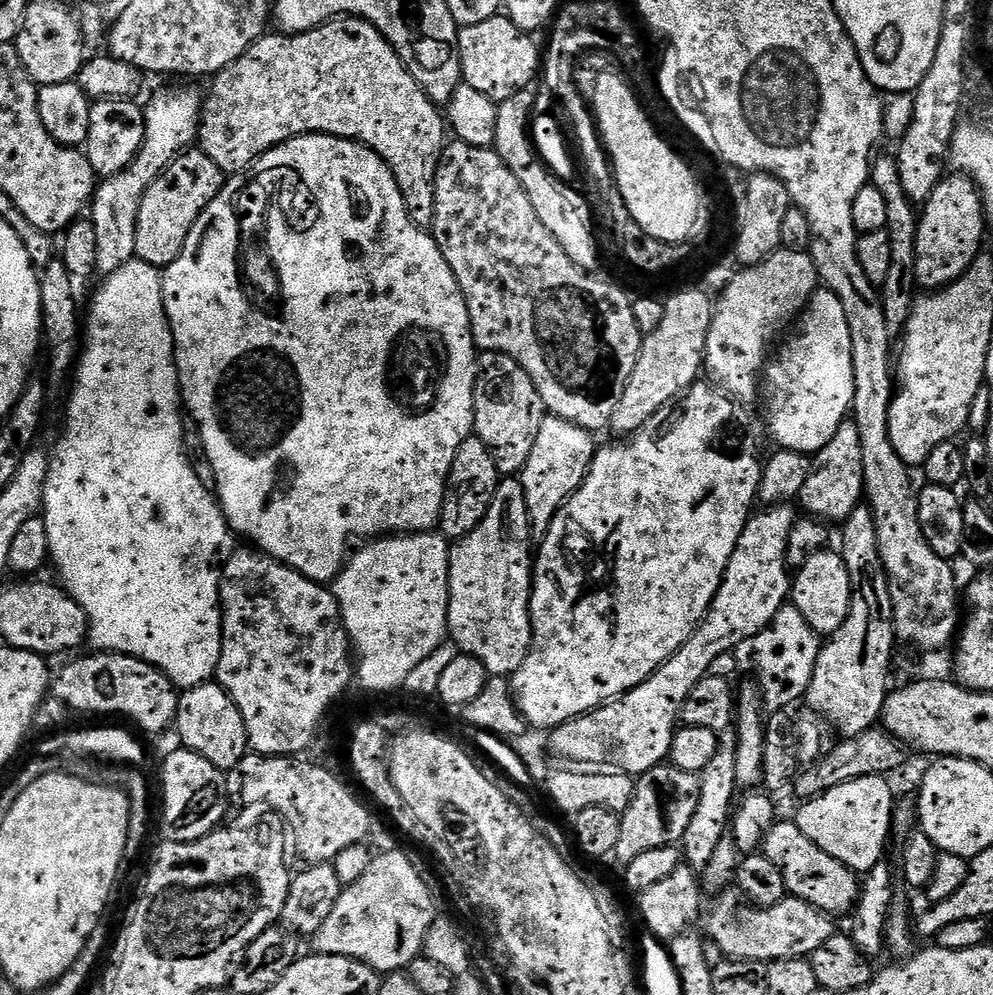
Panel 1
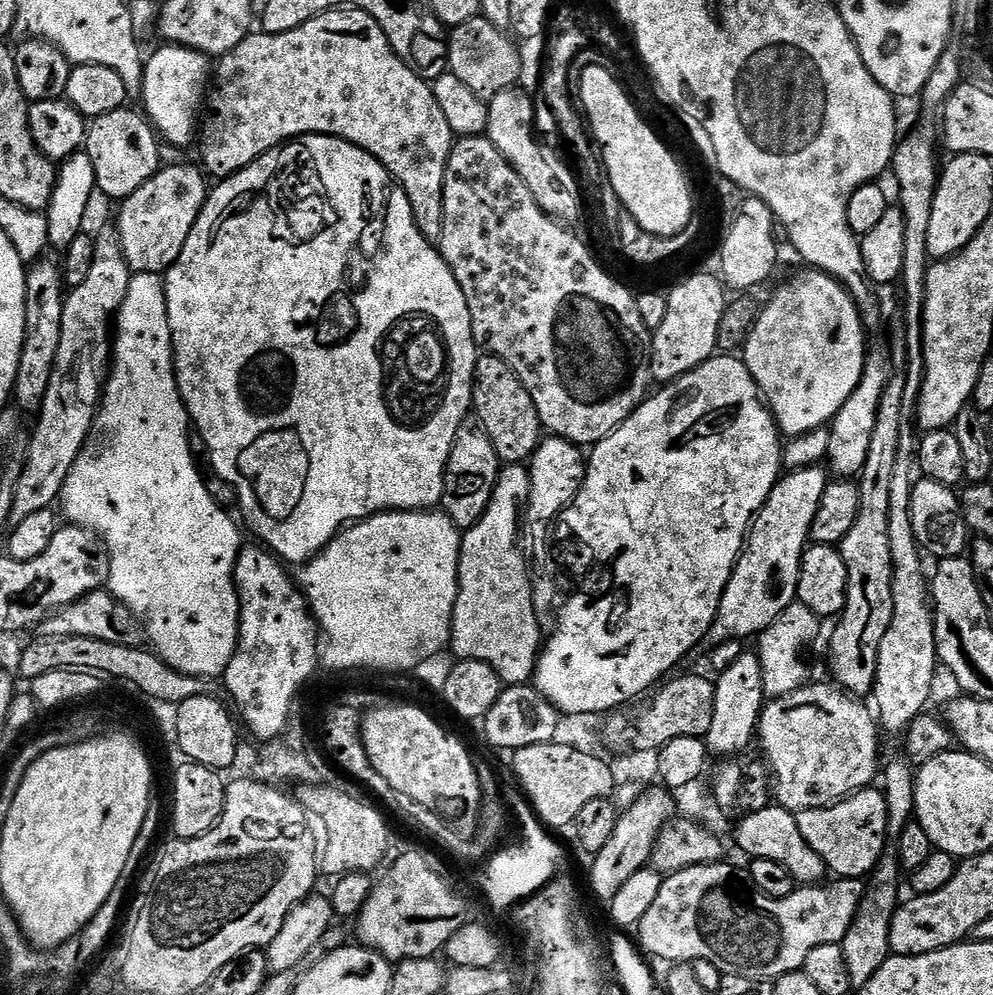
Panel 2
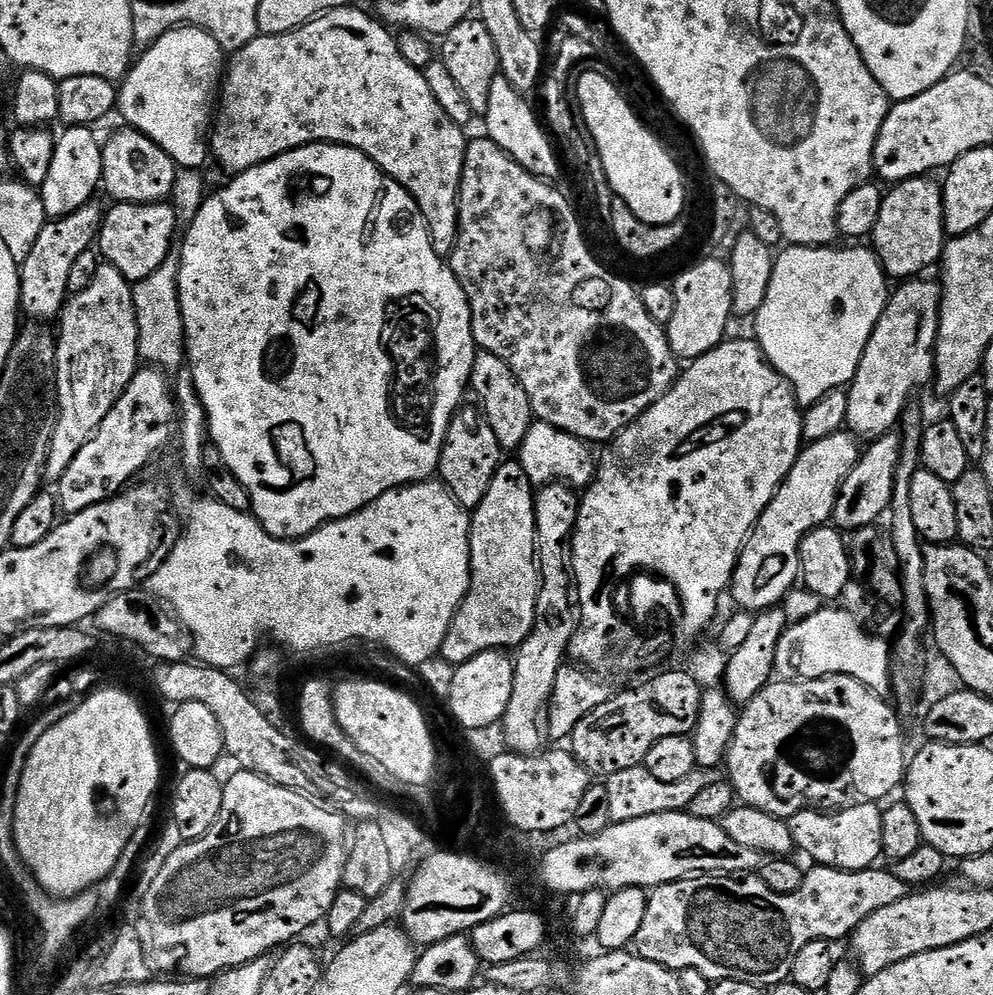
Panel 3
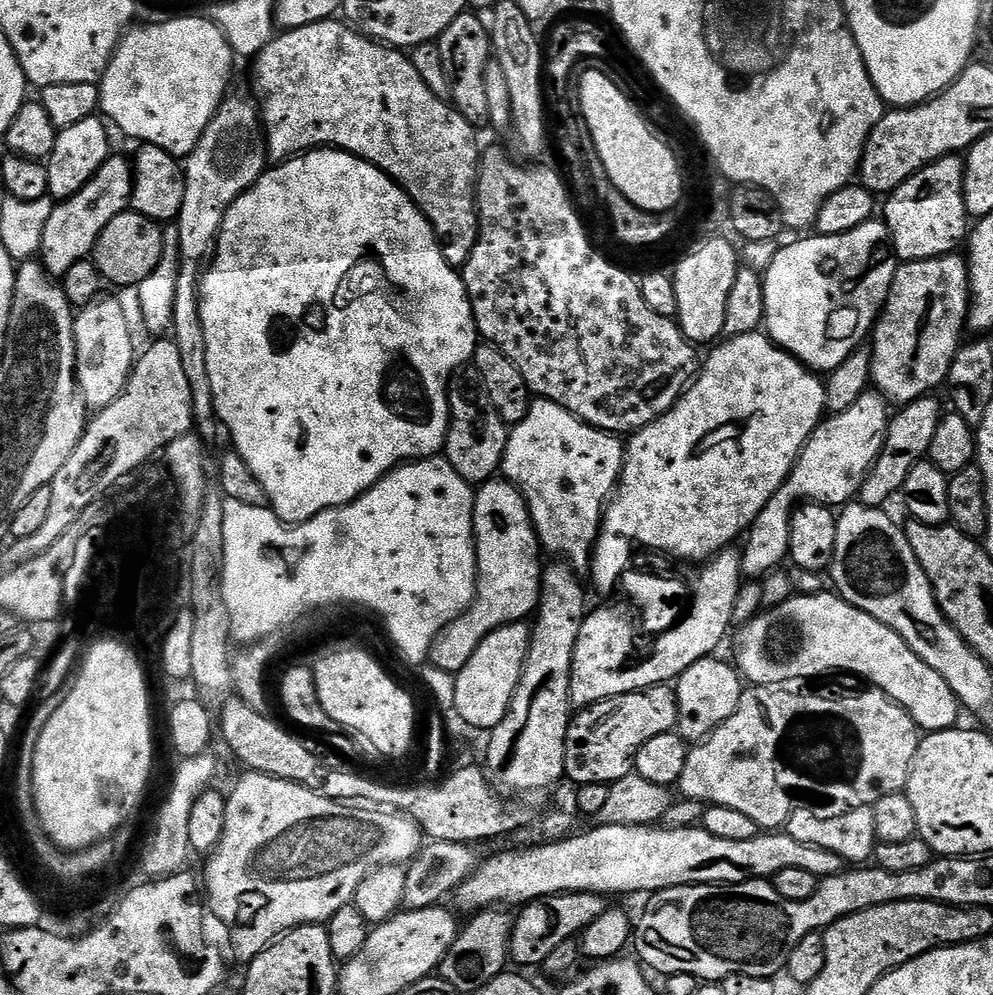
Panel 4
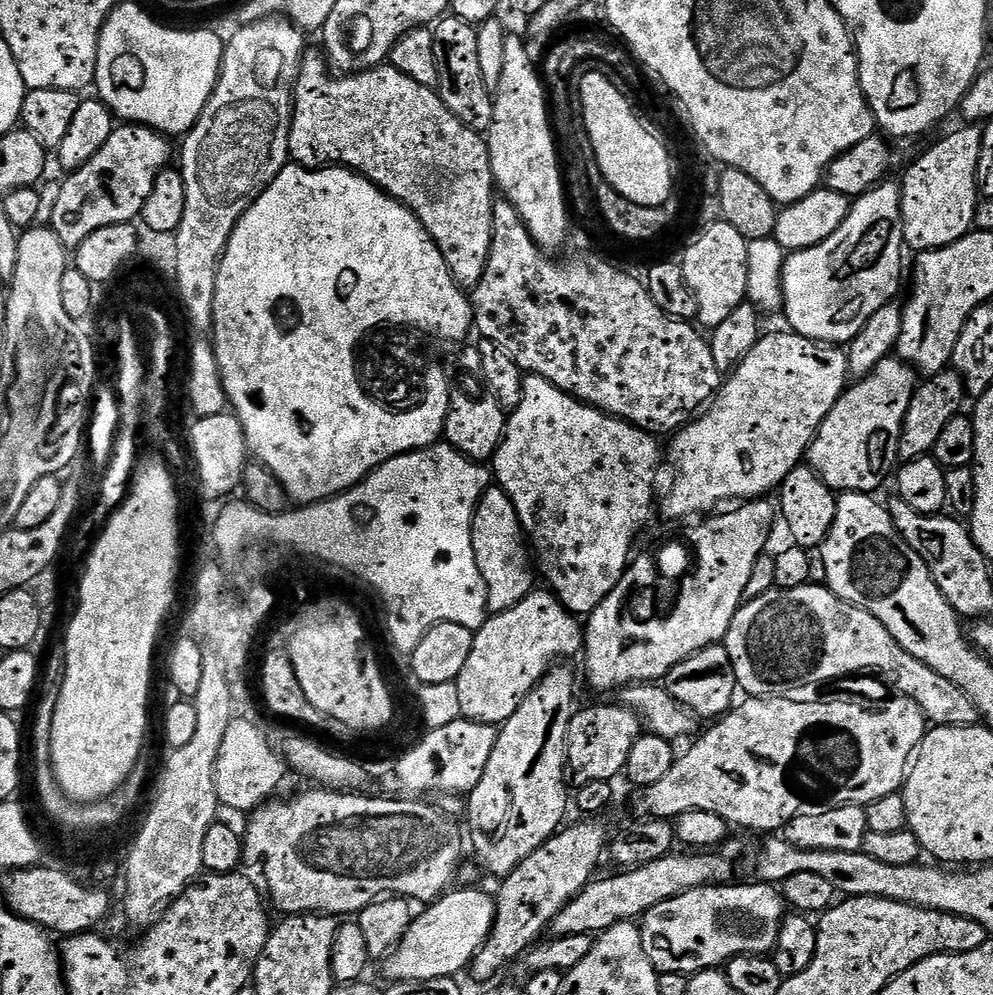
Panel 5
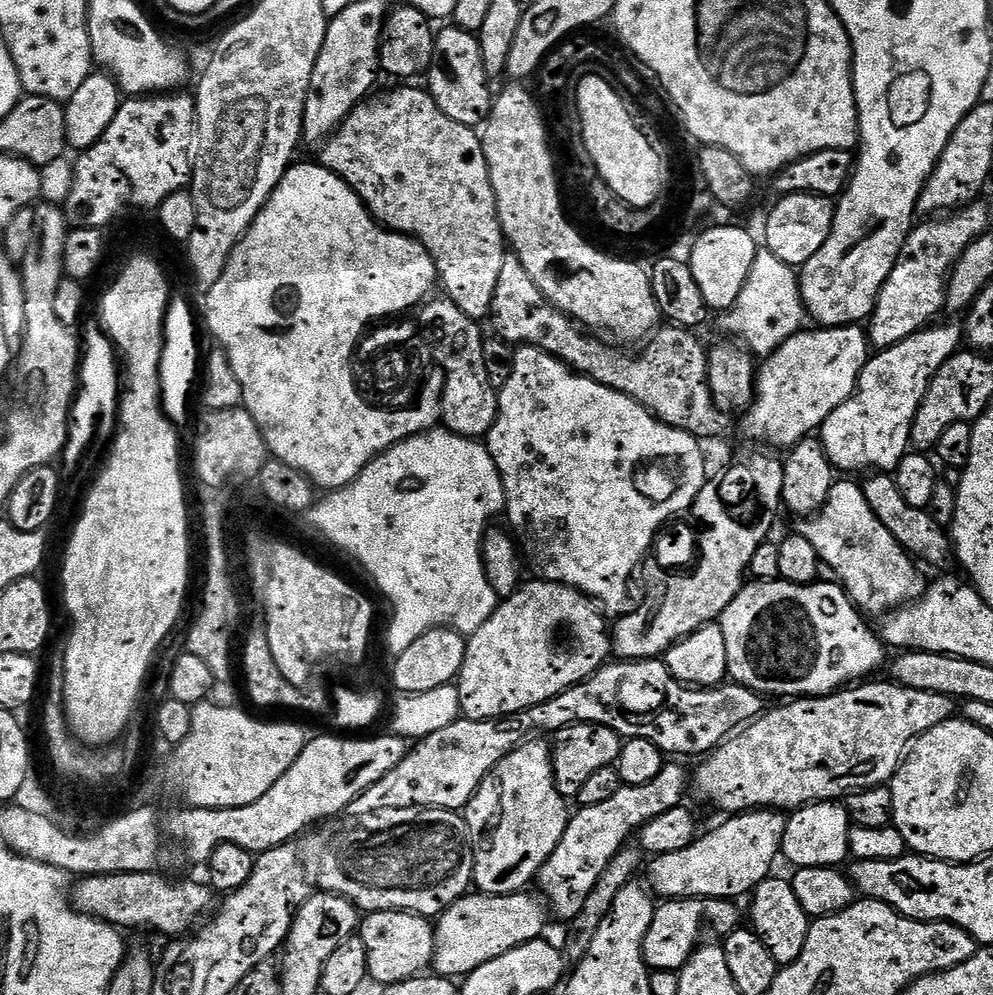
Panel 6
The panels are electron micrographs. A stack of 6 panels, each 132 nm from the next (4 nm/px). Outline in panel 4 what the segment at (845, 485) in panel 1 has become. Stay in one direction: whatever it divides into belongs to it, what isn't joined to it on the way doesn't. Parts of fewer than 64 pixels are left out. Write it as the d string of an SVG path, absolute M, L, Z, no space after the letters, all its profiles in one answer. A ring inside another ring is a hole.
M953 254L950 256L939 256L929 260L905 260L897 267L892 285L888 291L888 301L880 309L879 317L874 325L874 331L870 336L870 347L872 350L872 384L875 391L883 396L885 401L892 406L903 406L912 404L919 396L927 396L935 393L936 387L943 385L948 378L948 371L952 365L952 360L956 356L956 351L960 349L962 337L960 335L966 332L966 321L968 319L968 301L970 293L968 291L968 261L963 255Z

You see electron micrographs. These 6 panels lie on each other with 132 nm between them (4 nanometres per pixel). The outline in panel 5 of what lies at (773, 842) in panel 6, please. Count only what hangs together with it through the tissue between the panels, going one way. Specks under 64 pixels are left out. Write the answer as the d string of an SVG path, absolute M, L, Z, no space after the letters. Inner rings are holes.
M732 838L721 844L718 850L684 854L688 856L676 855L669 854L638 868L617 871L617 876L608 876L605 880L593 879L561 910L558 918L554 918L551 931L556 936L592 936L605 932L618 922L639 921L651 908L658 906L658 902L666 902L683 892L729 883L733 879L732 863L740 856L740 844Z

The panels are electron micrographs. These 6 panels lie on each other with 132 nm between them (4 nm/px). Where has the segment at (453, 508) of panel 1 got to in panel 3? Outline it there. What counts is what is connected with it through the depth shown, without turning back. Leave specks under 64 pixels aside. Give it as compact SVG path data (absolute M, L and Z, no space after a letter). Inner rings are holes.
M461 407L452 421L448 423L448 433L440 448L440 467L438 476L442 483L454 494L454 498L466 510L474 510L486 498L490 482L502 463L502 449L490 422L479 407ZM501 455L501 456L500 456Z

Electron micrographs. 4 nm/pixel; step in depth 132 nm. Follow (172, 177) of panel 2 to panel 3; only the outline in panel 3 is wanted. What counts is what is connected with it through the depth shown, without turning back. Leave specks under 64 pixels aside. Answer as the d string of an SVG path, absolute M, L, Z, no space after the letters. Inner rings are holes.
M161 202L158 204L117 204L111 205L112 209L103 213L100 222L100 235L98 237L98 252L103 263L114 266L130 282L145 280L166 262L169 252L173 251L172 239L176 236L176 224L178 217L171 203Z

